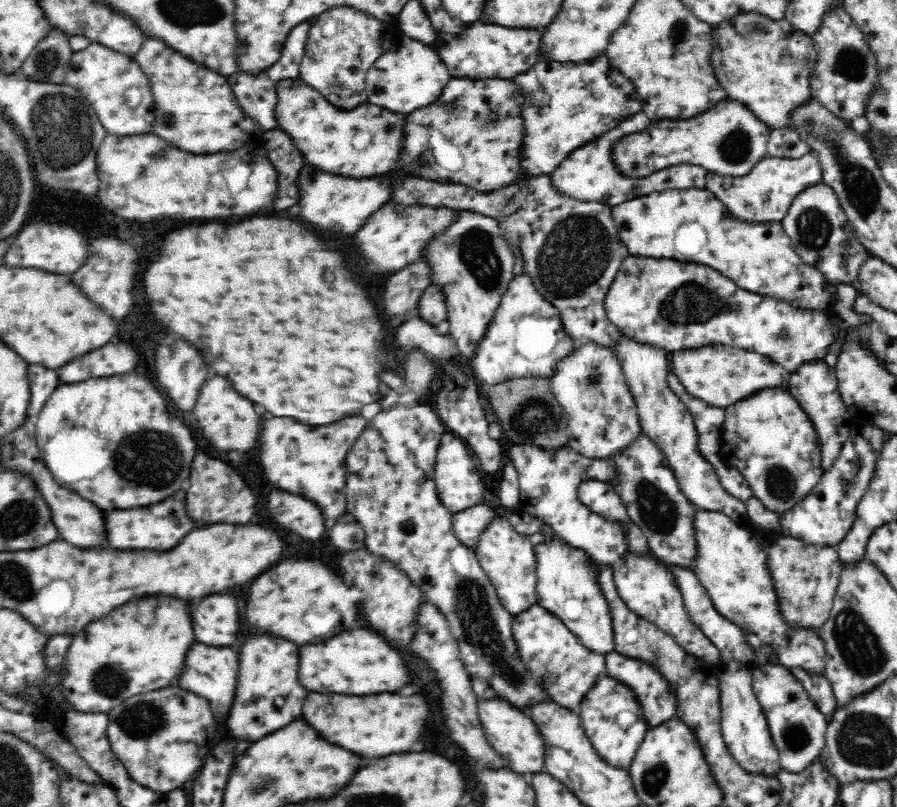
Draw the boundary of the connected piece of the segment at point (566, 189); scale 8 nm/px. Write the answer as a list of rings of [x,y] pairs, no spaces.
[[[643,110],[636,112],[636,114],[630,115],[597,139],[587,142],[581,148],[576,148],[568,156],[565,156],[564,160],[551,172],[552,183],[568,196],[580,200],[597,200],[611,207],[656,192],[682,191],[689,188],[706,189],[710,172],[700,165],[677,164],[654,171],[643,177],[628,177],[616,164],[616,144],[619,144],[620,141],[631,134],[642,132],[650,121]]]

